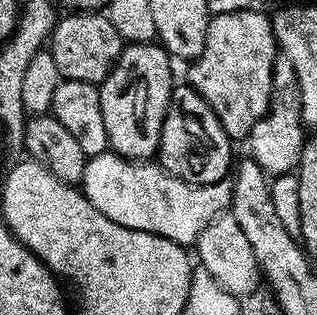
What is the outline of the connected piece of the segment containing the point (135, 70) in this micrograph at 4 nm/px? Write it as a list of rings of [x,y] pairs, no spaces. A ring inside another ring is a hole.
[[[126,43],[121,49],[117,64],[109,71],[109,77],[100,84],[101,105],[103,106],[103,126],[107,126],[107,138],[112,151],[129,160],[148,161],[158,155],[161,146],[161,131],[165,115],[169,109],[169,99],[175,87],[171,57],[160,43],[147,44]]]

